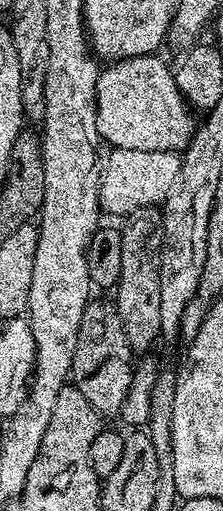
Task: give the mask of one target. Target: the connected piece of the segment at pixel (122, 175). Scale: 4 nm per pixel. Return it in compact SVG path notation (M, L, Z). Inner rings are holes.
M123 149L108 152L109 160L99 171L101 184L96 184L95 198L102 212L110 211L113 215L124 217L141 207L161 205L165 202L181 172L181 155L176 151L144 151L143 149Z

